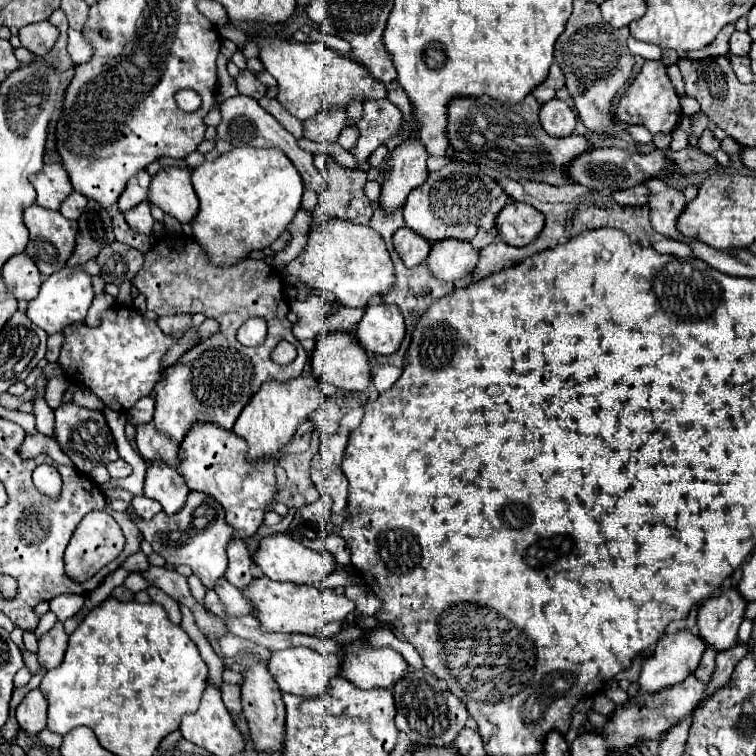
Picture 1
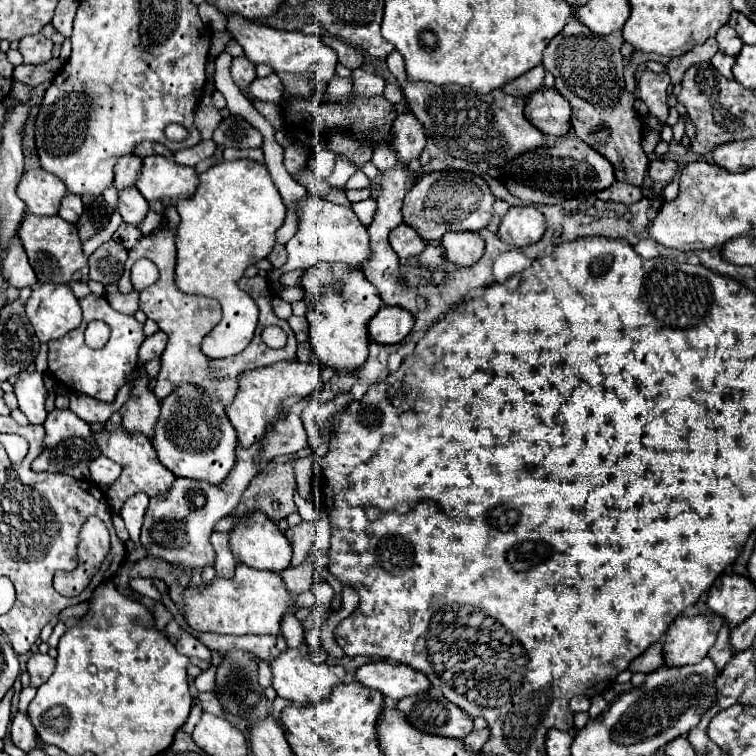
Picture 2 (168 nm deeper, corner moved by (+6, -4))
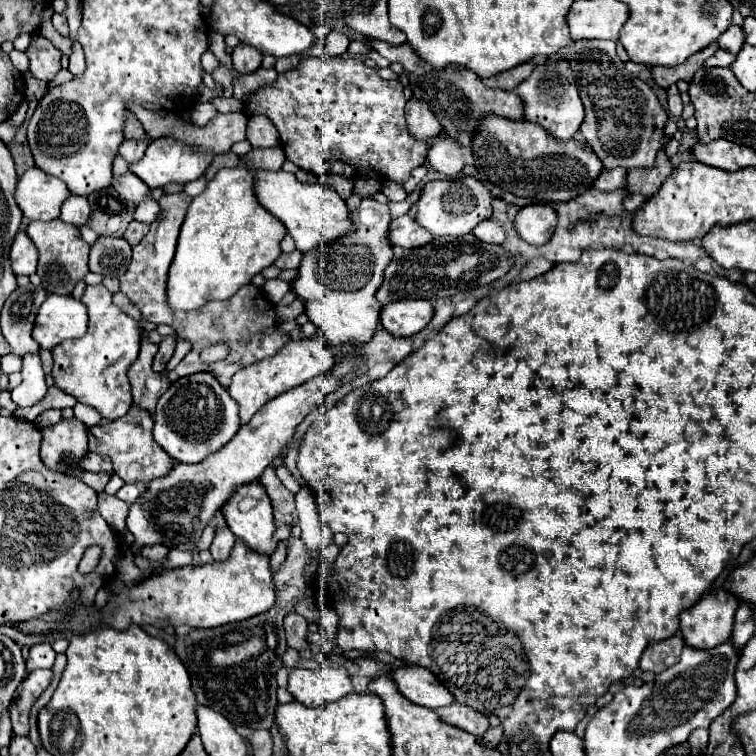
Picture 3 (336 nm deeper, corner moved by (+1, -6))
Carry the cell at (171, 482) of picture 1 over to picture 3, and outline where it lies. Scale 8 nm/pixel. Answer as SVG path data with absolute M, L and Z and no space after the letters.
M135 406L119 420L111 420L99 426L89 428L89 452L109 456L115 466L115 474L125 482L125 484L135 484L143 482L149 484L155 478L161 478L171 472L175 462L163 452L159 444L151 438L153 430L153 418L143 414L143 410L135 410Z

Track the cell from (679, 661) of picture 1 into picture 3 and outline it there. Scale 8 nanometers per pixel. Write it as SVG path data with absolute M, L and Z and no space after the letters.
M717 590L683 610L679 620L685 644L695 650L711 650L713 646L727 642L733 630L735 608L737 600L731 594Z

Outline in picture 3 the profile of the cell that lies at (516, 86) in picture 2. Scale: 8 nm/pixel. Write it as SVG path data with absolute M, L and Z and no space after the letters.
M525 62L523 66L517 66L515 70L507 70L495 78L483 80L487 86L491 88L501 88L501 90L515 90L523 80L527 80L531 76L531 72L535 70L533 62Z

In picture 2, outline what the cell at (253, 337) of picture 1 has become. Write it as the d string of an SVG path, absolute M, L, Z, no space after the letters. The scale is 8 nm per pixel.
M232 160L220 162L200 174L200 186L191 197L181 196L178 200L180 224L176 234L176 284L180 292L200 294L216 298L222 304L224 316L213 330L204 338L201 351L210 358L226 358L242 352L256 330L258 322L258 306L246 292L238 288L238 280L244 276L244 270L258 260L266 258L274 248L274 234L284 224L286 206L282 202L280 192L276 190L268 170L264 164L254 160Z

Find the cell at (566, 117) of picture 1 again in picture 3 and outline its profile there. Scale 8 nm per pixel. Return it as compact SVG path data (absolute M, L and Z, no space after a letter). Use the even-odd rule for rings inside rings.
M549 60L547 64L539 64L535 74L531 74L531 78L527 78L527 82L519 84L519 90L515 90L525 104L525 118L529 122L541 124L549 134L553 134L555 138L567 140L573 138L575 132L579 130L579 124L583 122L583 104L579 98L579 92L575 88L575 82L571 78L571 74L567 72L569 64L563 60ZM549 76L557 76L563 80L561 86L551 86L547 84Z

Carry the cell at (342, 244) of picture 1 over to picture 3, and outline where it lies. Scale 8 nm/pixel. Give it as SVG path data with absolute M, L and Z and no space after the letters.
M253 170L255 174L255 194L259 202L273 214L285 222L289 234L293 236L297 250L301 254L313 252L321 242L335 242L349 232L355 232L355 224L351 222L351 212L345 200L325 184L301 184L293 174L283 170Z

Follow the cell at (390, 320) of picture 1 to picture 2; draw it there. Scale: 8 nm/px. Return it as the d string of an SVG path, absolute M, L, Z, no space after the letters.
M384 306L368 322L368 332L374 342L398 344L414 328L414 316L400 306Z

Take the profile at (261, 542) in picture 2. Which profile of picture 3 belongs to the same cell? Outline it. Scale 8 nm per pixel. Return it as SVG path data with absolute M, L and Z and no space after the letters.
M253 482L251 486L243 486L243 490L239 490L239 494L235 494L235 498L231 498L231 502L227 502L227 506L223 506L223 514L225 514L227 526L231 528L231 532L239 540L243 540L253 552L271 556L277 550L279 542L273 540L273 536L277 532L273 508L271 508L271 502L259 482Z

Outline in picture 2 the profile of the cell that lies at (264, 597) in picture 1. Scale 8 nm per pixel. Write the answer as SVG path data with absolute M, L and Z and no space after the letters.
M246 564L236 566L236 574L230 580L214 578L210 584L204 586L186 586L184 590L184 618L192 630L198 632L218 632L218 634L278 634L280 618L288 608L296 608L296 598L292 598L276 572L270 570L254 570Z

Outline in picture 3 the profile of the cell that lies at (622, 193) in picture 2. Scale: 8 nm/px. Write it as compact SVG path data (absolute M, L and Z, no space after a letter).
M603 170L595 182L595 188L599 192L615 192L627 188L627 170Z

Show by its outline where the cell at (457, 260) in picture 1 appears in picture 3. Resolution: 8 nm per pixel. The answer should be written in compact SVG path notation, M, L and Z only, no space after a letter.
M493 218L483 220L479 226L475 226L475 228L471 230L471 234L473 234L479 242L483 242L483 244L501 244L501 242L505 240L503 226L501 226L497 220L493 220Z

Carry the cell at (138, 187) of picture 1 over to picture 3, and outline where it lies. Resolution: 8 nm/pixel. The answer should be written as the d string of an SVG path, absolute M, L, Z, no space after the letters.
M125 140L123 146L119 148L119 154L123 156L125 162L129 164L135 164L139 162L143 156L145 156L145 142L131 142L131 140Z

